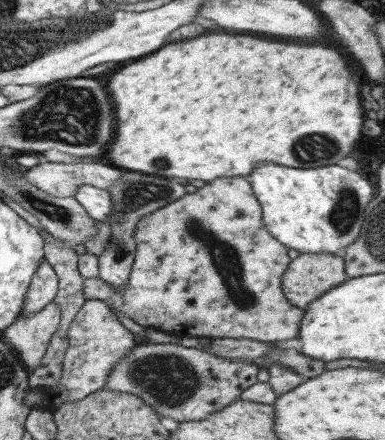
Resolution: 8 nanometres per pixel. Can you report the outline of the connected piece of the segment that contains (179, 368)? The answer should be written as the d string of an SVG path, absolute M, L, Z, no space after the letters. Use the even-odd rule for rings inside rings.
M140 342L127 356L116 364L108 376L105 388L128 392L140 396L149 406L152 406L161 416L172 418L177 423L205 420L214 412L223 410L237 400L245 390L257 384L259 370L262 364L258 362L239 362L215 356L205 348L189 348L177 343Z

